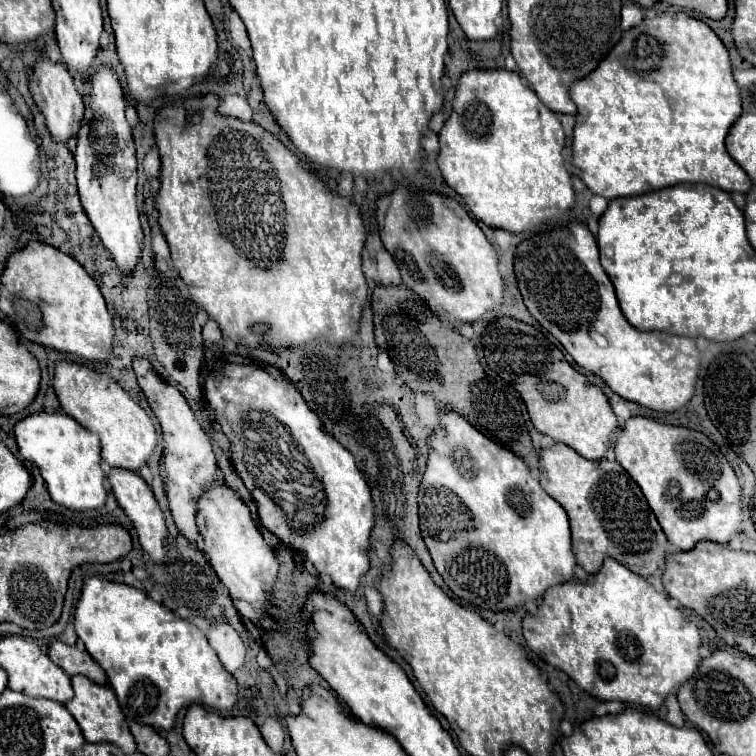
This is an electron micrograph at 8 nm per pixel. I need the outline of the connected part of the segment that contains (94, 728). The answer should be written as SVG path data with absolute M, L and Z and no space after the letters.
M80 676L72 678L72 686L74 686L74 698L72 698L72 702L66 704L66 708L78 722L86 742L90 742L90 744L110 742L110 744L118 746L124 754L134 754L136 752L134 738L124 722L124 714L118 706L116 694L110 690L110 686L96 686L94 682L88 682L88 678L80 678Z

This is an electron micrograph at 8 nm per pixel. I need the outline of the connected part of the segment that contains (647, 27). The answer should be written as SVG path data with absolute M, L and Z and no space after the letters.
M684 12L644 18L640 26L624 32L622 40L590 78L572 84L570 98L578 108L572 164L584 172L580 178L594 194L616 200L686 182L710 184L730 194L748 194L752 190L748 174L730 158L724 144L728 130L742 114L740 88L732 76L732 60L722 40L702 20Z

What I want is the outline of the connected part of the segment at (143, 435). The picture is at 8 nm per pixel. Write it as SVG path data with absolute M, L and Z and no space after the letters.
M58 362L54 374L54 390L62 410L80 426L96 432L102 442L102 460L110 468L140 472L156 450L156 430L150 416L106 374L96 374L88 366L74 362Z

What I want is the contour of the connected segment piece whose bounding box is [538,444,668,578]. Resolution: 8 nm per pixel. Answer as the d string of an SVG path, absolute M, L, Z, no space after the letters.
M554 444L540 454L538 480L542 490L566 510L572 530L572 550L588 574L596 574L604 558L618 560L642 578L650 578L662 570L668 540L642 490L618 462L588 462L572 448Z

